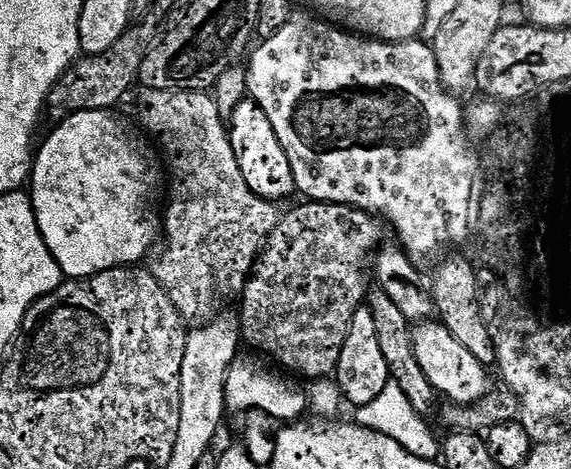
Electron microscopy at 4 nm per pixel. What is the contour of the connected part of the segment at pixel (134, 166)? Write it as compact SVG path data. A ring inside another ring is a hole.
M89 108L64 115L64 120L48 134L43 145L38 145L33 156L29 195L37 226L64 277L73 280L86 280L111 268L138 265L161 240L165 215L164 165L148 137L134 123L131 125L115 114L111 110Z

